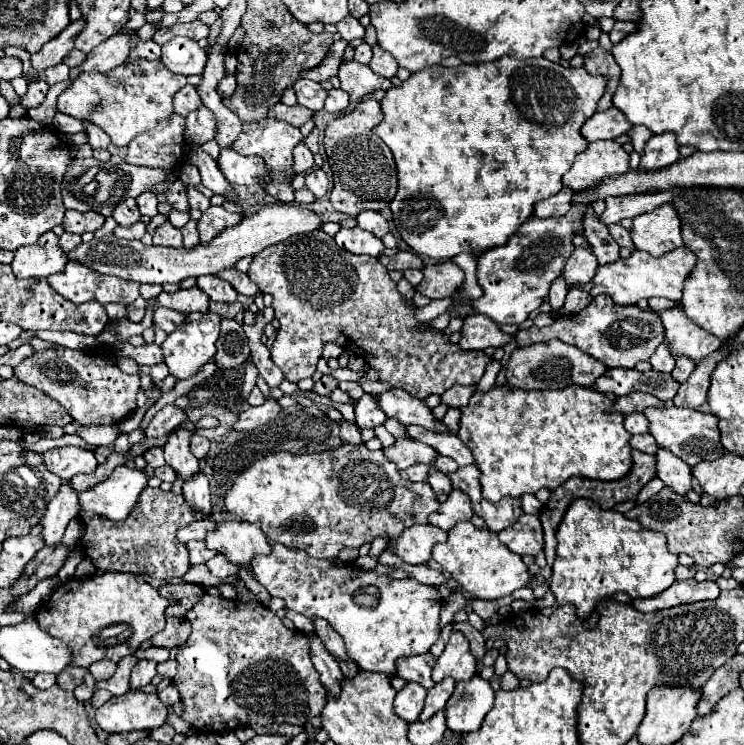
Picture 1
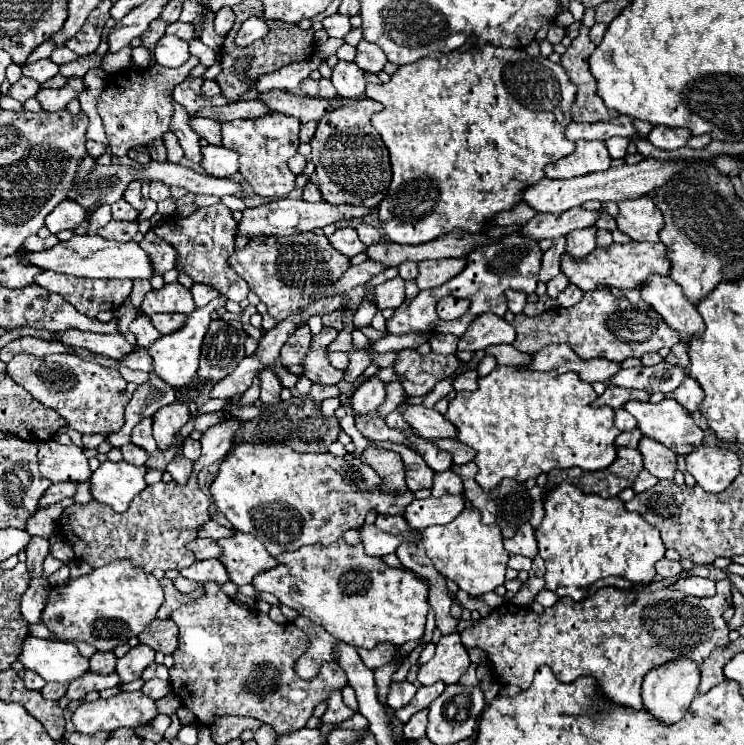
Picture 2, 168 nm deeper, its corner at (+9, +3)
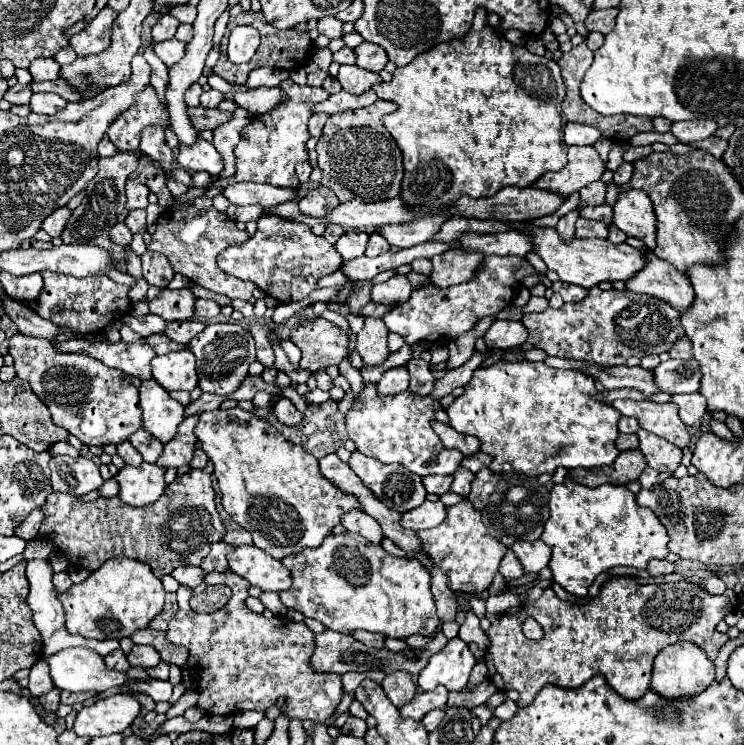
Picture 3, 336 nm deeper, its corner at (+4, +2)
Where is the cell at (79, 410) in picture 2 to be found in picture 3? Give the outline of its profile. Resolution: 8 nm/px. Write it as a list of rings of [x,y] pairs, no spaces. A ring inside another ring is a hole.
[[[21,333],[11,337],[9,353],[15,359],[17,377],[27,381],[35,395],[49,407],[53,421],[81,443],[117,445],[141,427],[139,389],[123,371],[111,369],[87,355],[53,351],[53,343]]]

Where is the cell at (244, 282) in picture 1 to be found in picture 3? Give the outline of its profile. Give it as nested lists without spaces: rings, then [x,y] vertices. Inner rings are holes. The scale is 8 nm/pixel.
[[[193,205],[187,209],[173,209],[173,211],[165,211],[159,221],[157,221],[157,229],[153,233],[153,239],[149,243],[147,249],[163,253],[171,267],[175,269],[175,273],[181,273],[183,277],[191,279],[193,283],[225,295],[229,299],[243,299],[249,301],[251,293],[253,293],[253,283],[251,281],[243,281],[237,277],[231,277],[227,273],[223,273],[217,267],[217,255],[231,247],[231,245],[241,245],[249,239],[247,231],[237,229],[235,221],[231,221],[225,213],[219,213],[215,209],[207,209],[207,211],[199,211]]]

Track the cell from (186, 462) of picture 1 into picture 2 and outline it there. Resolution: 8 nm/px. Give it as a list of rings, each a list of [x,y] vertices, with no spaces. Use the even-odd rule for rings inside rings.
[[[174,402],[156,410],[156,414],[152,416],[152,434],[160,450],[166,450],[172,446],[174,434],[188,422],[188,418],[190,418],[190,412],[186,404]]]

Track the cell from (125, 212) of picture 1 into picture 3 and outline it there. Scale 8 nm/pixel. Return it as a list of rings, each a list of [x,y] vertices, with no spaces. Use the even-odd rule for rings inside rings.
[[[135,209],[135,211],[129,211],[129,215],[127,215],[127,219],[125,219],[125,225],[131,229],[131,233],[137,233],[137,231],[141,231],[143,229],[143,225],[145,225],[145,211],[139,211],[139,209]]]

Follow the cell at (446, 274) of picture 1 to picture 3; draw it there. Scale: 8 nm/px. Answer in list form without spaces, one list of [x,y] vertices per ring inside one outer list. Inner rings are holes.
[[[451,249],[451,251],[435,255],[431,259],[433,271],[431,271],[429,279],[435,287],[451,287],[451,285],[465,283],[473,277],[475,269],[479,269],[481,261],[483,261],[481,253]]]

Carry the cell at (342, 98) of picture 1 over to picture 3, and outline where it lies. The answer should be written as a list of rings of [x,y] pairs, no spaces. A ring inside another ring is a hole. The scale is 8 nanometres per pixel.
[[[291,79],[281,81],[283,103],[267,115],[255,115],[249,125],[243,127],[241,141],[235,147],[237,171],[229,183],[237,181],[253,181],[253,183],[269,183],[285,189],[299,189],[299,179],[295,175],[295,165],[299,161],[307,161],[307,121],[311,117],[311,105],[327,99],[331,93],[323,87],[297,85]]]

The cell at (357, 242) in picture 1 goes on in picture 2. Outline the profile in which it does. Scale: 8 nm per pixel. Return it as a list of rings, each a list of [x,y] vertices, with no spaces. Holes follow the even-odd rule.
[[[338,228],[328,240],[330,240],[330,244],[338,252],[342,252],[348,258],[352,258],[358,252],[364,252],[366,250],[366,246],[360,242],[360,238],[358,238],[358,234],[356,234],[354,228]]]

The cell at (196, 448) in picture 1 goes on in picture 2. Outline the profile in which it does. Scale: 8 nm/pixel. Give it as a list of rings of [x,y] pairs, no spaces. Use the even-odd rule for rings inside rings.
[[[186,438],[186,442],[182,444],[182,452],[184,452],[184,456],[186,456],[188,460],[196,462],[198,456],[200,456],[200,442],[196,442],[196,440],[192,440],[192,438]]]

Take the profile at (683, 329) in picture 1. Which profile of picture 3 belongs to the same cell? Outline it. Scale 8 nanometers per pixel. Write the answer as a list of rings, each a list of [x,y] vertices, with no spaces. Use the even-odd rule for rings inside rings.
[[[651,253],[647,267],[641,269],[633,279],[629,279],[627,289],[633,293],[645,293],[651,297],[659,297],[661,301],[669,301],[679,313],[685,313],[689,305],[695,301],[693,285],[687,275],[679,273],[673,265],[663,259],[657,259]]]

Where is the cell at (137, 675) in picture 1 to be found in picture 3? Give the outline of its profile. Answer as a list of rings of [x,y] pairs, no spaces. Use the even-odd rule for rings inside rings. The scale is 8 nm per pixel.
[[[133,645],[133,651],[127,655],[127,659],[131,667],[143,667],[143,669],[151,669],[161,661],[159,653],[149,645]]]

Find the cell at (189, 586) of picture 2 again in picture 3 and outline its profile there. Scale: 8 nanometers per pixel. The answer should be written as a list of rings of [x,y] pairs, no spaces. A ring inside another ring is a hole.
[[[233,571],[207,573],[205,583],[227,585],[233,591],[227,605],[215,613],[193,613],[189,604],[193,592],[180,585],[176,592],[179,610],[167,629],[167,639],[187,647],[189,655],[197,659],[197,707],[207,715],[235,715],[249,709],[267,711],[277,699],[283,699],[281,713],[287,719],[323,723],[331,717],[341,701],[343,685],[339,675],[315,675],[311,671],[309,657],[315,647],[315,633],[305,623],[267,619],[249,611],[245,607],[249,583]]]

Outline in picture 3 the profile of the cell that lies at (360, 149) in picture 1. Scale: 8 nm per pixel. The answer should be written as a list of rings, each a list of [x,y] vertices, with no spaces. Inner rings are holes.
[[[379,99],[369,107],[343,111],[327,119],[323,135],[317,141],[319,169],[323,169],[321,185],[333,189],[341,203],[351,199],[367,203],[385,201],[399,195],[401,177],[403,177],[401,151],[381,123],[381,117],[395,109],[397,109],[395,103]]]

